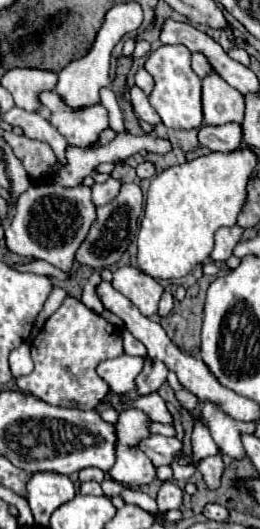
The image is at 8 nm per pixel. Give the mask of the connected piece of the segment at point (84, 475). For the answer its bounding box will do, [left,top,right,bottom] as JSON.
[79,467,105,483]

